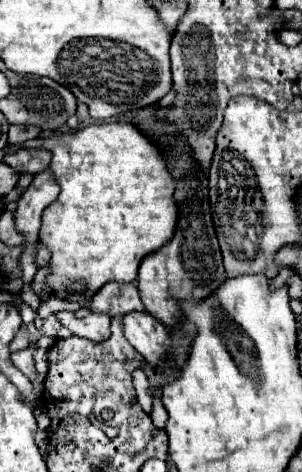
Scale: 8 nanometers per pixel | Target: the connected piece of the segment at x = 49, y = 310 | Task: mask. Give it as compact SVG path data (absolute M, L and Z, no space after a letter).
M50 296L47 300L43 301L38 309L38 316L42 318L42 320L48 318L52 314L56 314L59 311L76 311L82 306L78 306L78 304L74 304L74 302L69 302L67 300L60 300L60 298L56 298L56 296Z

